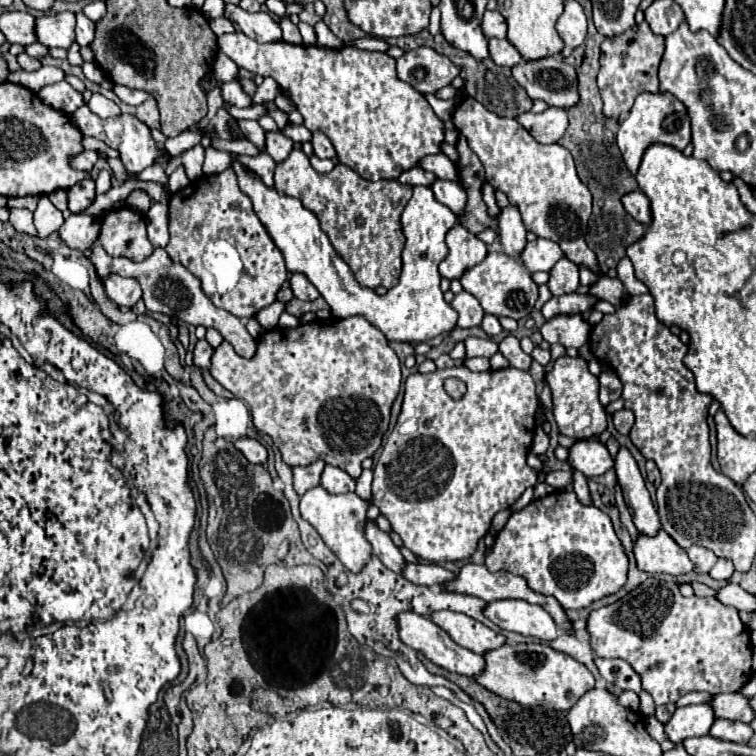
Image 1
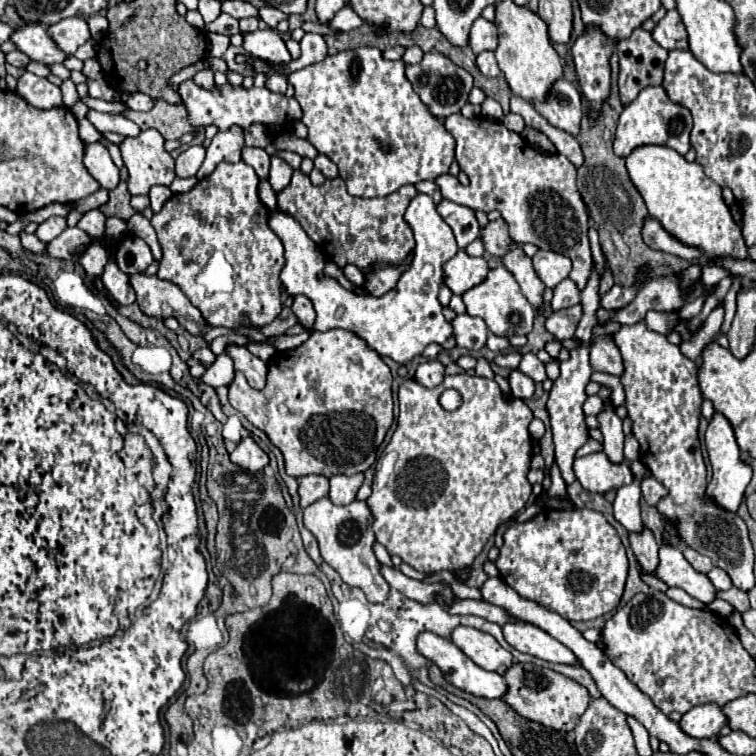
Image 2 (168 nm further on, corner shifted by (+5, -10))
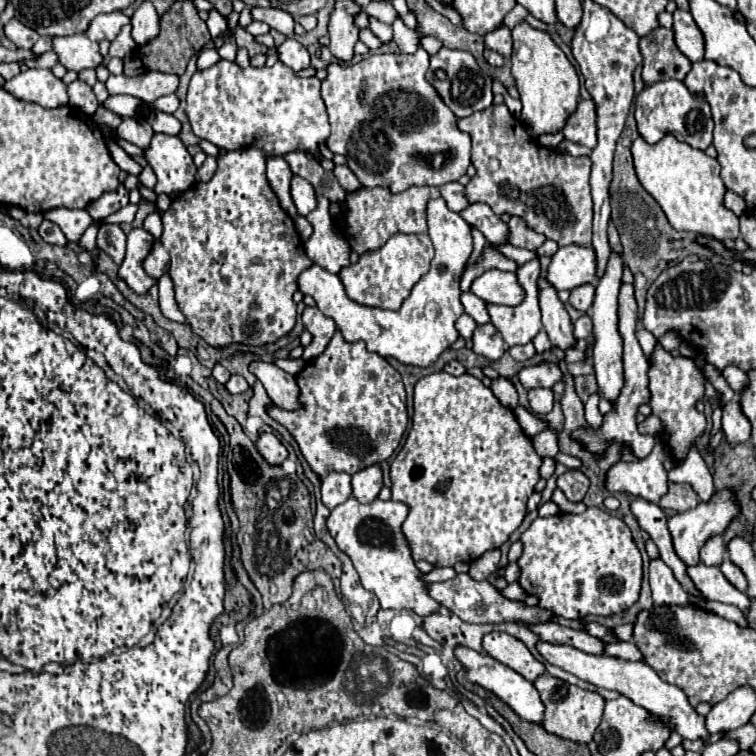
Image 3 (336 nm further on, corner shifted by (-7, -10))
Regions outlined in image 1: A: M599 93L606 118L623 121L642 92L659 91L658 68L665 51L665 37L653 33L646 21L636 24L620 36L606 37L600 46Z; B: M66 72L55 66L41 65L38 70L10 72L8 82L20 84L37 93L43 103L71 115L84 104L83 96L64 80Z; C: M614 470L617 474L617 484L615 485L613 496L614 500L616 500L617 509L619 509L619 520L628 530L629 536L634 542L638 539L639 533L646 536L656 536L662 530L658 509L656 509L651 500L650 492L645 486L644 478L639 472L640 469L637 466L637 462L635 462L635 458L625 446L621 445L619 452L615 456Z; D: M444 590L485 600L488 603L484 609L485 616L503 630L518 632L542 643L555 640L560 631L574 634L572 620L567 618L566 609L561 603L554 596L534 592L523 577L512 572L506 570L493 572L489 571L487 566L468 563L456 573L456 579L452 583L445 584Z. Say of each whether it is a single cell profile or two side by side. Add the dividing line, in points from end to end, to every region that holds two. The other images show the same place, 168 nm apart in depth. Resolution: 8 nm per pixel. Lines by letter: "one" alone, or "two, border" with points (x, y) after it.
A: one
B: two, border (63, 80), (43, 85), (35, 92)
C: two, border (617, 481), (623, 500), (632, 517), (632, 523), (639, 532)
D: two, border (488, 603), (496, 599), (514, 598), (540, 605), (552, 618), (559, 631)

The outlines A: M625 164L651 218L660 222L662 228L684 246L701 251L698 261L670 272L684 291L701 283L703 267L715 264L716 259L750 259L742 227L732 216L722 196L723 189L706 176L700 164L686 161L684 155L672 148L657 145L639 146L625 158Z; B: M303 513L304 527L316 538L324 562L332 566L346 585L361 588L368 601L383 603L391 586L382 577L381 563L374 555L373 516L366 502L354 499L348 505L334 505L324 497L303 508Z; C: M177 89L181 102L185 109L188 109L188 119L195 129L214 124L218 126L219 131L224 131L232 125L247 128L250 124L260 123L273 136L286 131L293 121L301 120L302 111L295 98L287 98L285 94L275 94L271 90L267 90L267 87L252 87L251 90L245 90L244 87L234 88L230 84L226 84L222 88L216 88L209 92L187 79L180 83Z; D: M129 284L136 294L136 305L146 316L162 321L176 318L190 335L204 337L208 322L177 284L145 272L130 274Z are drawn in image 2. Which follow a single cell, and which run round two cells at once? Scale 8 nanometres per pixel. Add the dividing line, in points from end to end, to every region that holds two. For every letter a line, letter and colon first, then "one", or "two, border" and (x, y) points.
A: one
B: one
C: one
D: one

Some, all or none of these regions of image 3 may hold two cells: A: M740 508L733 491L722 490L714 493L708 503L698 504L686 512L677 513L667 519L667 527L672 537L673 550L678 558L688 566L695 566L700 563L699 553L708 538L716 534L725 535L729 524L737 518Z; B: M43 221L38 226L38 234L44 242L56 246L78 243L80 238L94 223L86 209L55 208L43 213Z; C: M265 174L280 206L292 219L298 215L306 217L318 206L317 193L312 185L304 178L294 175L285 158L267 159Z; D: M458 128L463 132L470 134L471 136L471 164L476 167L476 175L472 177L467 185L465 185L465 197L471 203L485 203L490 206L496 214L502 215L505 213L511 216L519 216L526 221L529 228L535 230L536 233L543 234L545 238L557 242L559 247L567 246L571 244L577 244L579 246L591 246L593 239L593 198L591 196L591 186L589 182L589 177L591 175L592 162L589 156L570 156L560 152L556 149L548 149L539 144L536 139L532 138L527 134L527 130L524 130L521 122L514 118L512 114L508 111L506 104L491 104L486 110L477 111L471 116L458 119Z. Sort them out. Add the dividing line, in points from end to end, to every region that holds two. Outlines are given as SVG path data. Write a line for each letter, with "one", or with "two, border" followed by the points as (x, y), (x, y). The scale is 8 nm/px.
A: one
B: two, border (43, 218), (52, 221), (62, 232), (69, 244)
C: two, border (295, 175), (290, 181), (290, 195), (299, 214)
D: one

